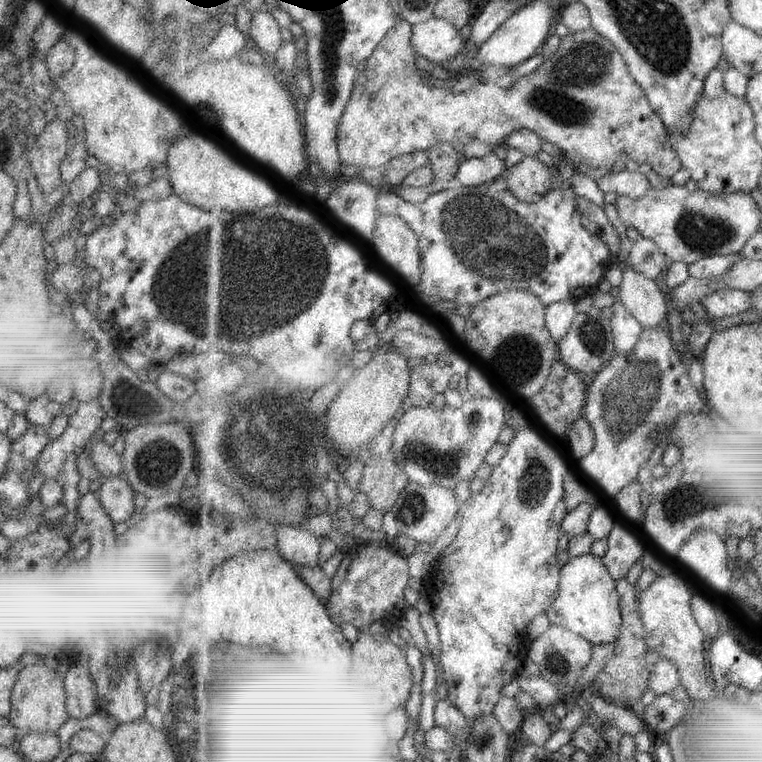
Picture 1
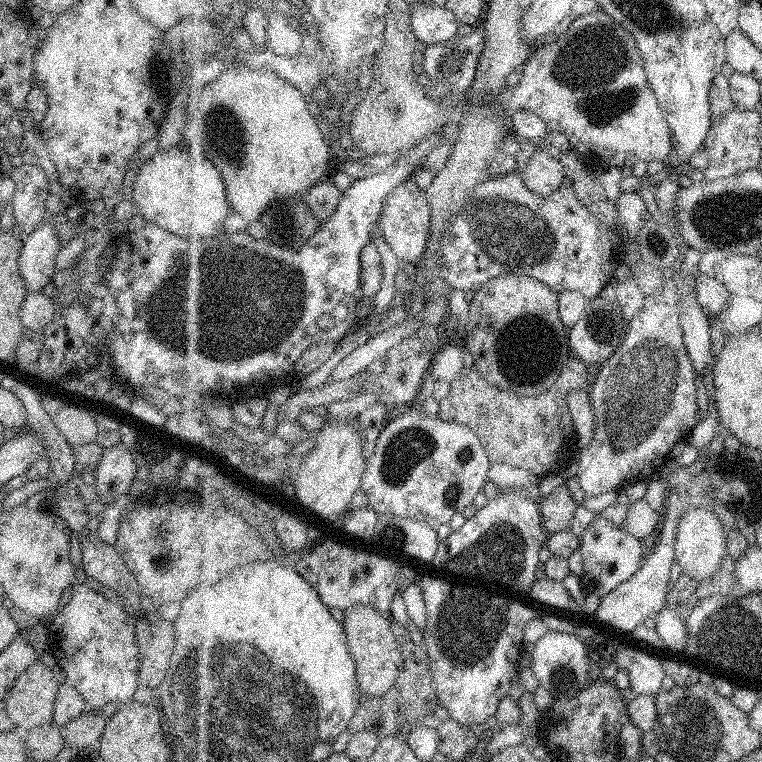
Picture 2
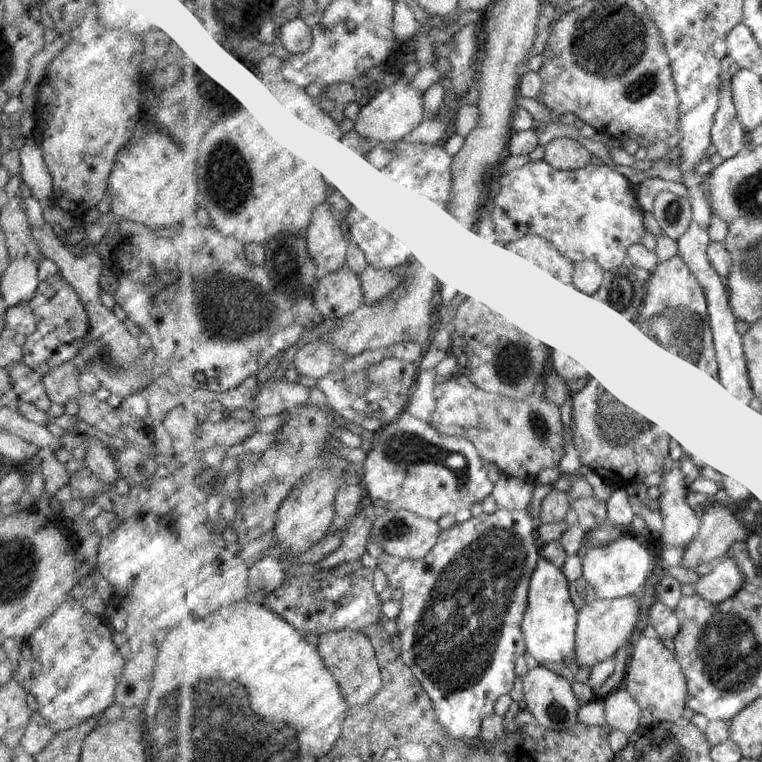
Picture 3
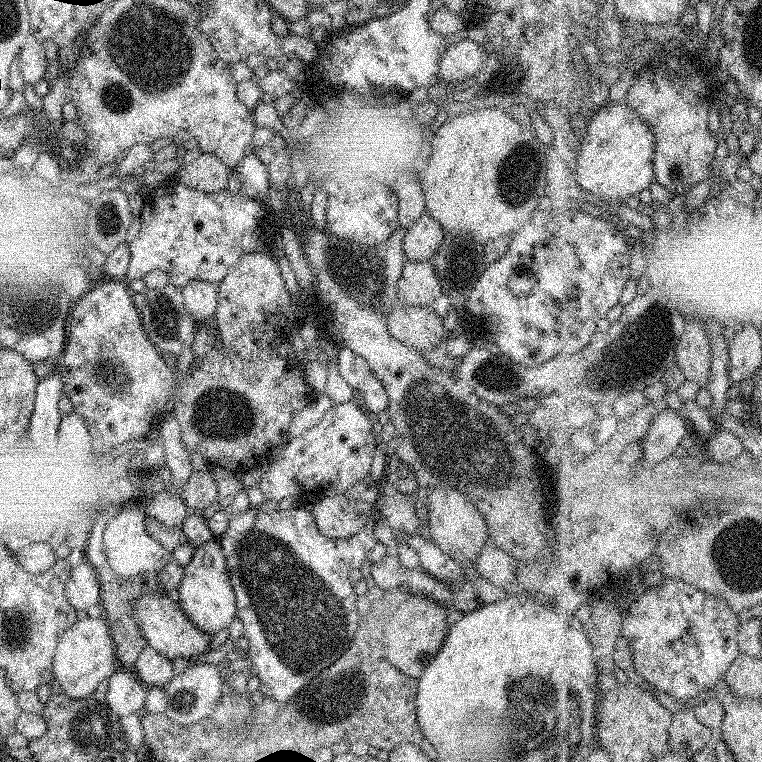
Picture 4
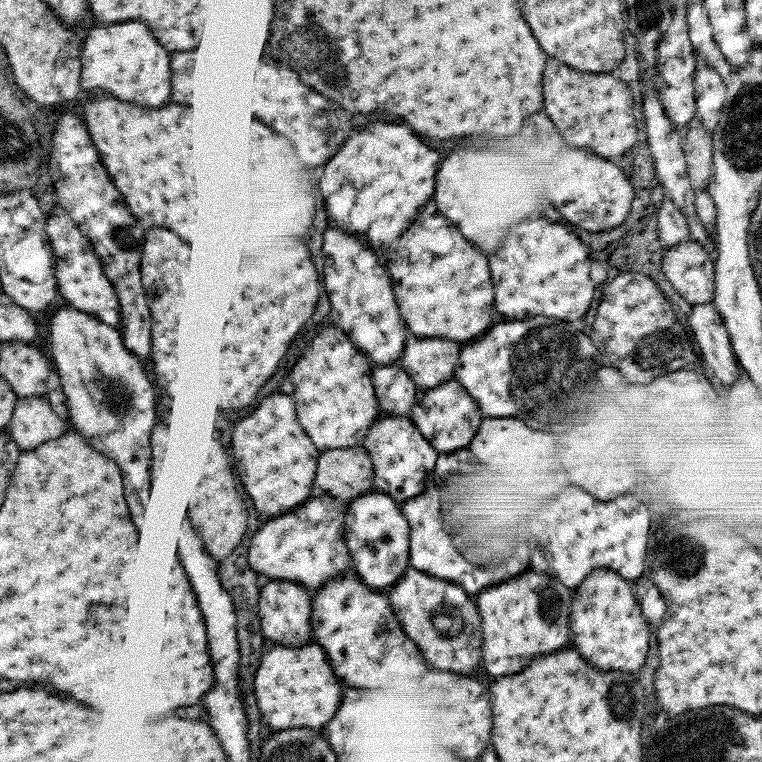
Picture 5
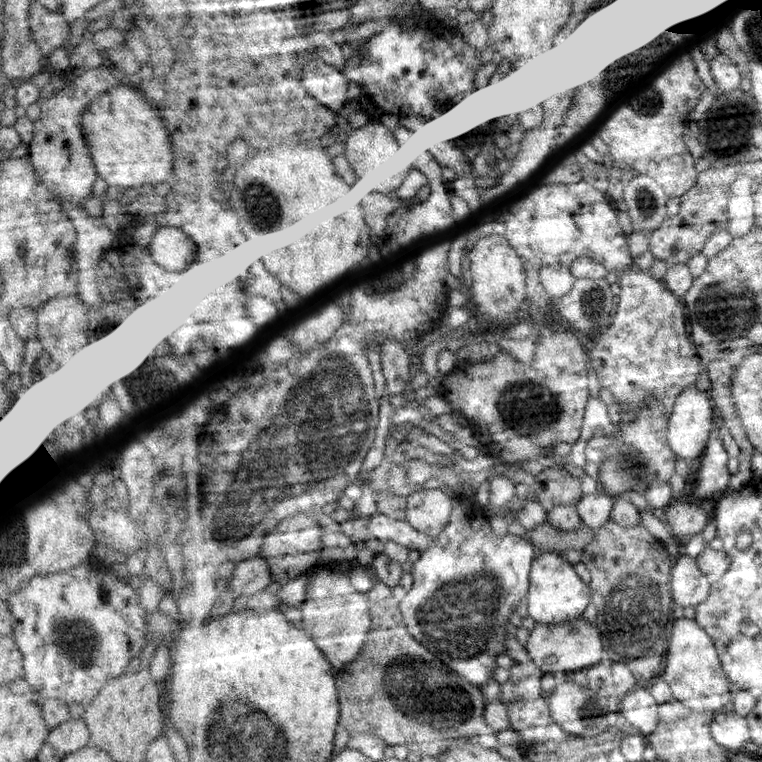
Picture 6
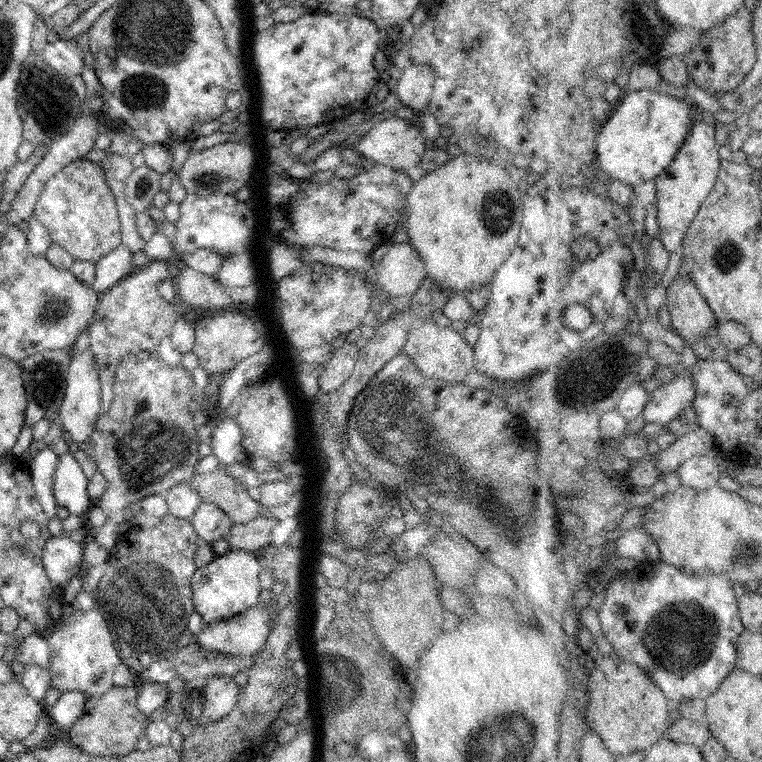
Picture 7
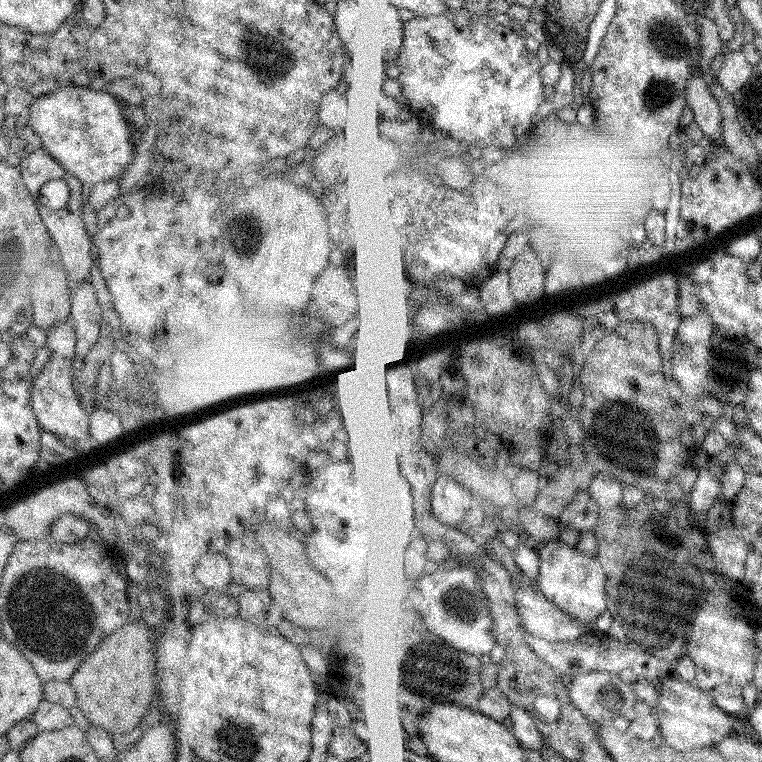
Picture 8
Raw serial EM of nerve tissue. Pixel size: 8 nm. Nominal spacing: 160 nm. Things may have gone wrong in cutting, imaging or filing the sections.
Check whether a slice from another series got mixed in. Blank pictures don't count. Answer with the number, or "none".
5

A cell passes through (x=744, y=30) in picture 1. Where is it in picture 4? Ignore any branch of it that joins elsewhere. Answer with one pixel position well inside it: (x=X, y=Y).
(x=32, y=60)

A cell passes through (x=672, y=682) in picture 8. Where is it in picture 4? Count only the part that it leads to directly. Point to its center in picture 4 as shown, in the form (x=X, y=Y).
(x=75, y=730)

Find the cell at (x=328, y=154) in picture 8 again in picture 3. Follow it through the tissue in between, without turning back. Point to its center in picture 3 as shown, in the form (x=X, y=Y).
(x=390, y=116)

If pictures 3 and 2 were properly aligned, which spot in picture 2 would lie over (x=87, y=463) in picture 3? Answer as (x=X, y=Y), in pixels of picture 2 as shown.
(x=97, y=441)

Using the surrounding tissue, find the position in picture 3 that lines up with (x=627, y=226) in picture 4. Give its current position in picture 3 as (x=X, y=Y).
(x=119, y=246)

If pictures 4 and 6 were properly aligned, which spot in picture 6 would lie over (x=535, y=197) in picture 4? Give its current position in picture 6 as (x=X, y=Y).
(x=233, y=206)

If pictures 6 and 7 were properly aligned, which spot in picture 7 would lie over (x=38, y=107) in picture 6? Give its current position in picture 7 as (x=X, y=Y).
(x=708, y=120)

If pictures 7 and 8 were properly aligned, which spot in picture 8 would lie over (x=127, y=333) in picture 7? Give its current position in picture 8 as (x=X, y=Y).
(x=647, y=310)

